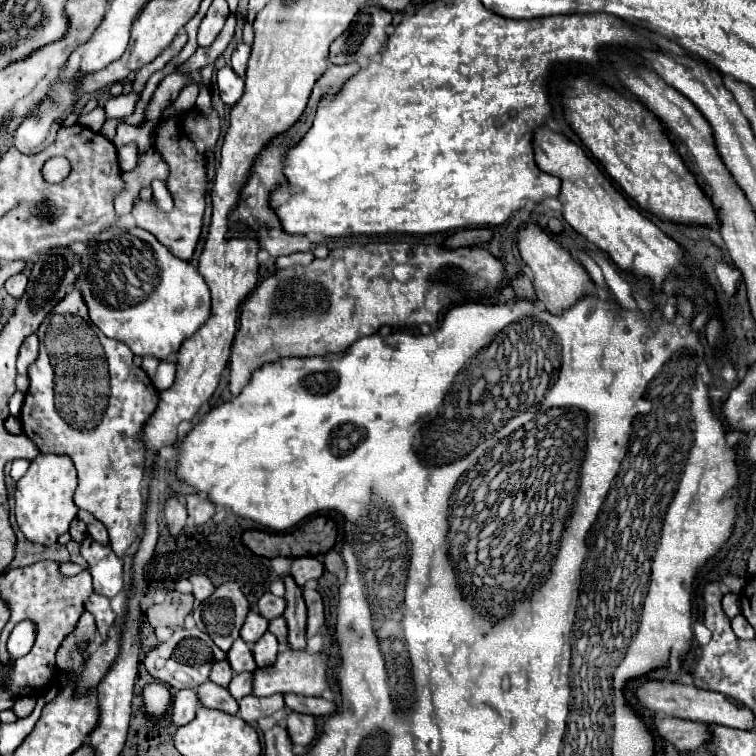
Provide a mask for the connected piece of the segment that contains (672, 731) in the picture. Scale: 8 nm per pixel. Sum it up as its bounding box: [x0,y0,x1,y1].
[655,718,709,750]

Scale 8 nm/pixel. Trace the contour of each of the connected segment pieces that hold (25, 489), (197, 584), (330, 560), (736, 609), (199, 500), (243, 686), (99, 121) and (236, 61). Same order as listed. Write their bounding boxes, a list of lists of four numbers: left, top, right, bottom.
[[15,454,79,546],[191,574,215,602],[325,550,345,582],[721,593,741,619],[187,494,215,526],[229,672,253,700],[78,106,105,132],[231,42,251,76]]

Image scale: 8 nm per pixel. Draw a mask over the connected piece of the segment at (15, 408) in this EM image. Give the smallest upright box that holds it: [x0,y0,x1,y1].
[8,390,25,416]

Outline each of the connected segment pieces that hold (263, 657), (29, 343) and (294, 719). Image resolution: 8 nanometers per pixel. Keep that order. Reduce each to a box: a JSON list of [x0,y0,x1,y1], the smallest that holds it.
[[253,632,277,668],[17,334,39,374],[285,712,317,746]]

